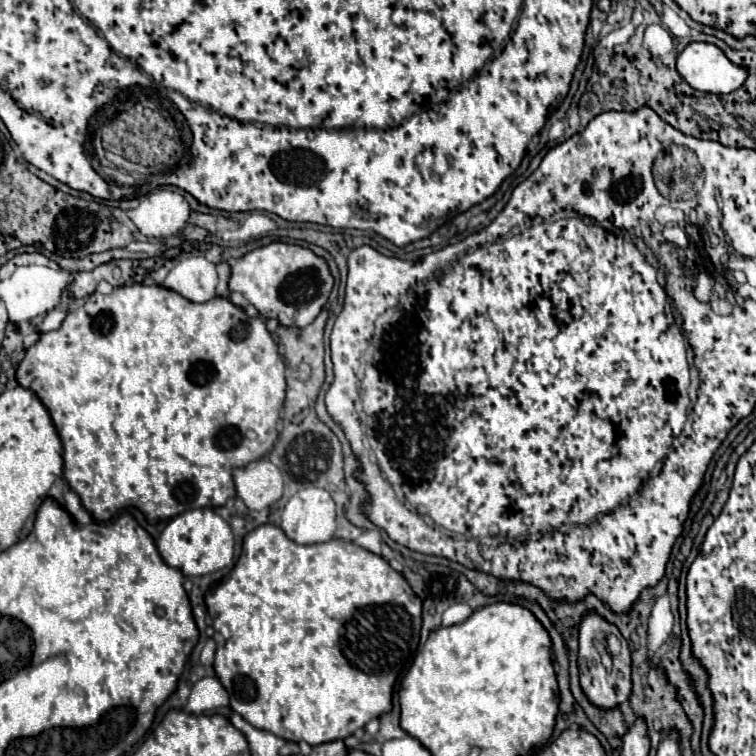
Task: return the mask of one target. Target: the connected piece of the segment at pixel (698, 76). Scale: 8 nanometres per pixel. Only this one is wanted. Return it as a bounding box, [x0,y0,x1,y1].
[676,43,748,95]

